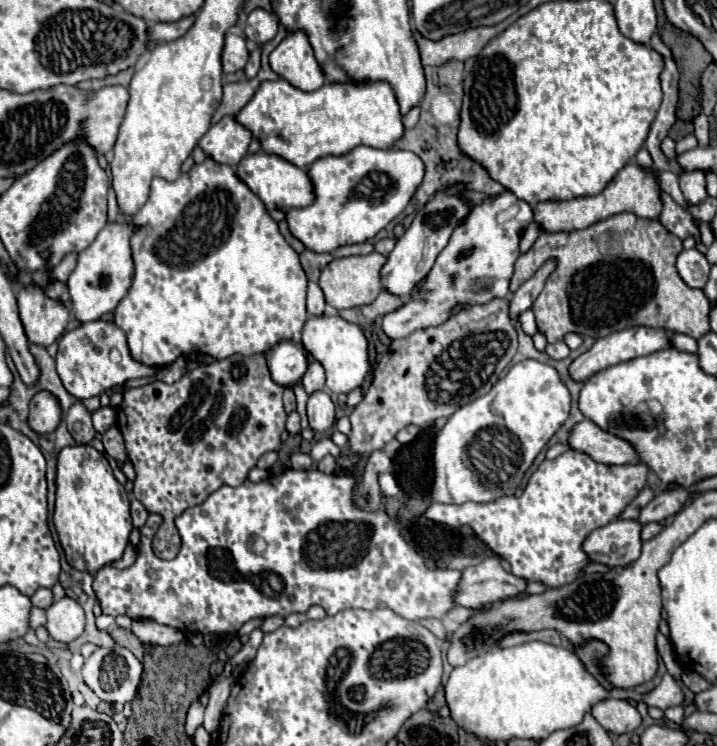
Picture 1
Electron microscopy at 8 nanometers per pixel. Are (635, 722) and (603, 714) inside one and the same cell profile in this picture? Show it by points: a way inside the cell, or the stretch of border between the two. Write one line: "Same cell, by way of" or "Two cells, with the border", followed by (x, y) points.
Same cell, by way of (619, 716)

